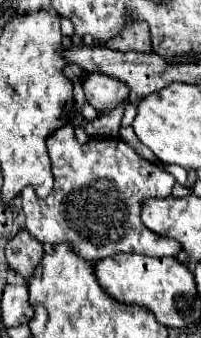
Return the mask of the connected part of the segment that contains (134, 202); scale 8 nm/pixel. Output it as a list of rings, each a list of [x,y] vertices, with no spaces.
[[[66,125],[58,131],[54,131],[48,139],[48,153],[52,161],[52,173],[54,173],[54,189],[52,193],[40,201],[36,197],[34,189],[28,185],[22,189],[22,211],[26,215],[26,229],[40,241],[40,243],[68,243],[76,249],[76,253],[82,259],[98,261],[104,257],[112,257],[116,253],[140,253],[148,257],[174,257],[180,253],[182,245],[178,241],[172,241],[168,237],[158,237],[156,233],[148,231],[138,217],[132,217],[132,209],[138,209],[142,199],[146,197],[166,197],[172,193],[172,187],[176,179],[156,167],[154,163],[142,159],[128,143],[122,139],[90,139],[88,143],[78,143],[74,137],[74,127]]]

